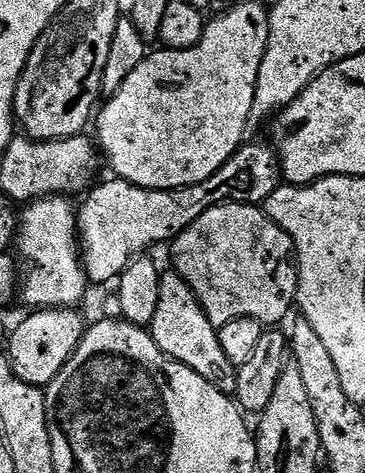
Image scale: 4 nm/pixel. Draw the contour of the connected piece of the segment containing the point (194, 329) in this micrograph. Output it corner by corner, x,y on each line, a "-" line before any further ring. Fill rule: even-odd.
174,270
164,271
161,275
161,298
158,299
157,314
154,315
149,331
153,342
157,342
160,350
169,358
189,366
189,370
201,374
201,378
222,392
234,393
237,369
221,348
219,330
209,322
193,290

